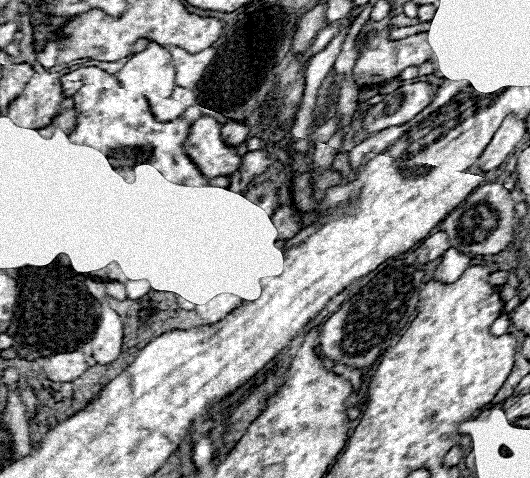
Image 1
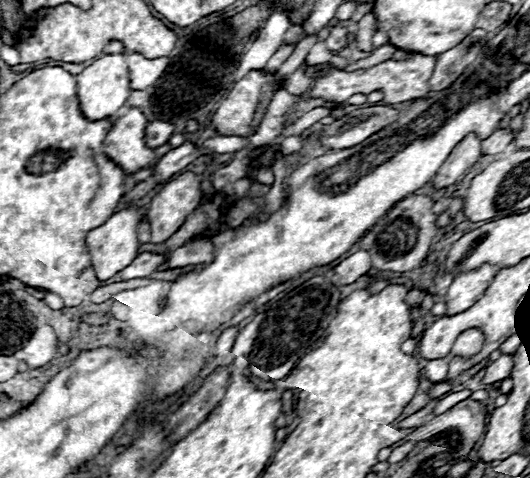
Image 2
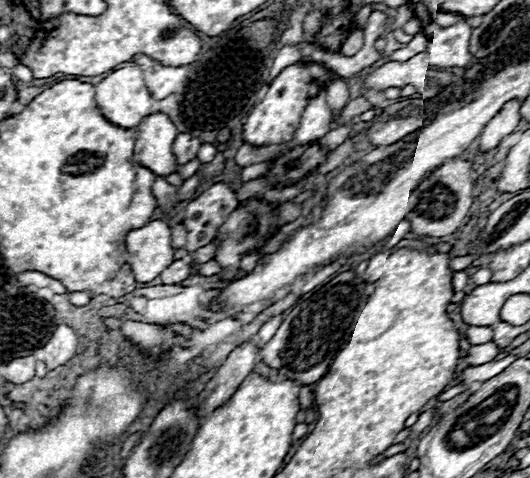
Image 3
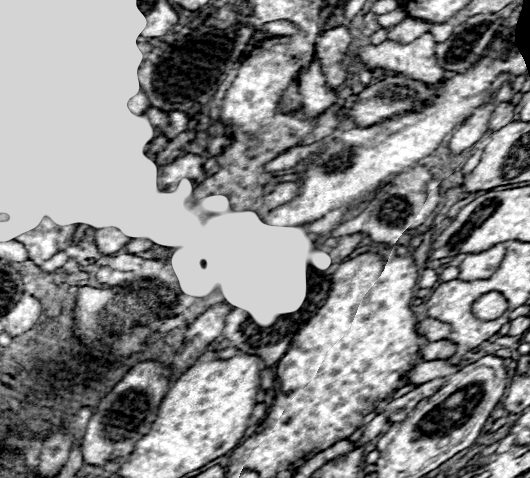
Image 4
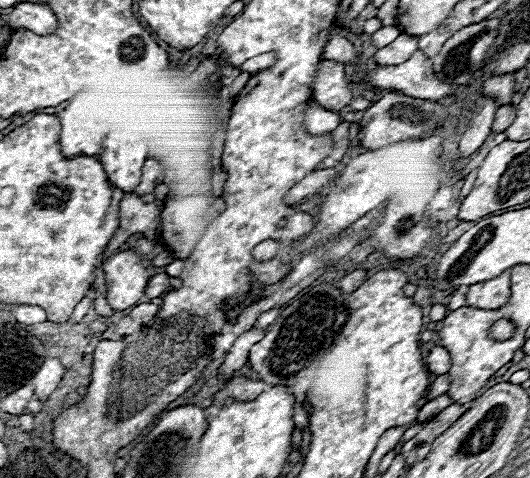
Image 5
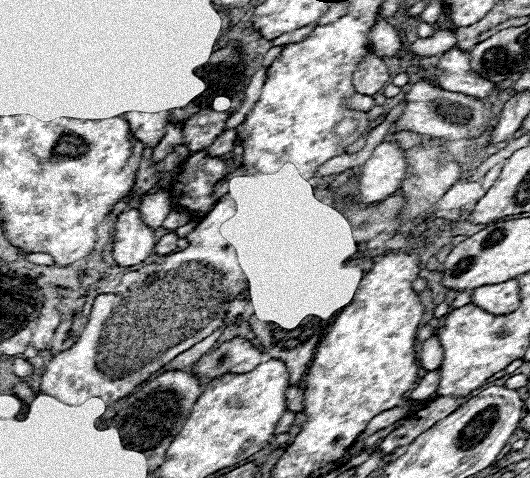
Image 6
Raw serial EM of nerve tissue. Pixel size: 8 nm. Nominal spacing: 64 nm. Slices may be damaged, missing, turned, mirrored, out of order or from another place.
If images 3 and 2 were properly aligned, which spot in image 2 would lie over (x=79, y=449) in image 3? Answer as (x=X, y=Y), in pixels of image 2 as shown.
(x=59, y=446)

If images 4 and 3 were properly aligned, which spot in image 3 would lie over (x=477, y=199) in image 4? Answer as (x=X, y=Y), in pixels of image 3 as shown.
(x=504, y=199)

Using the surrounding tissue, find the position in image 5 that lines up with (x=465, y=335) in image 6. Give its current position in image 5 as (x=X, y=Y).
(x=463, y=335)

